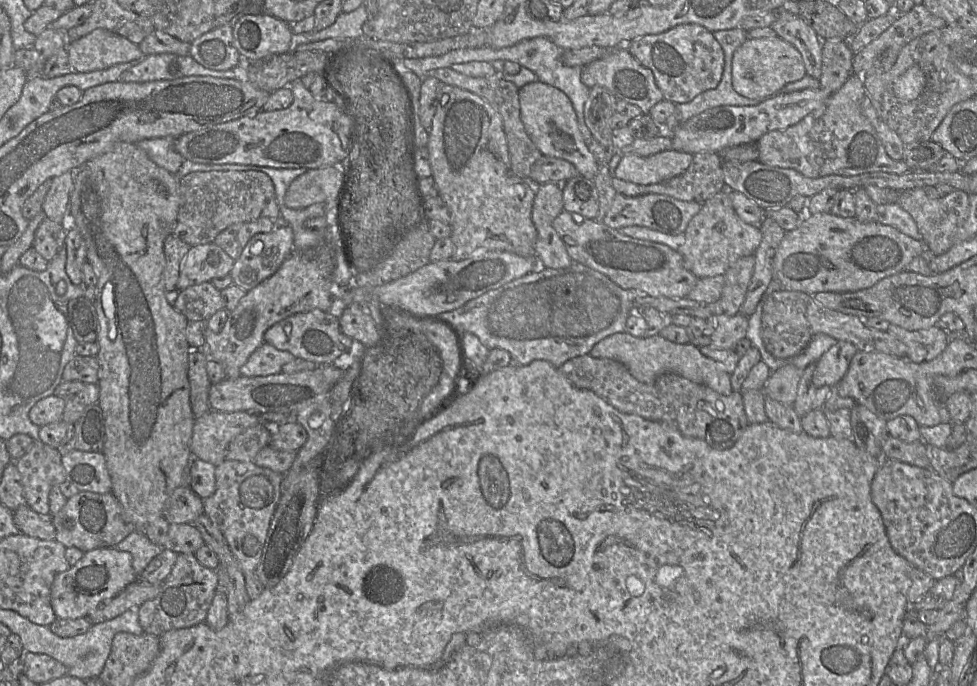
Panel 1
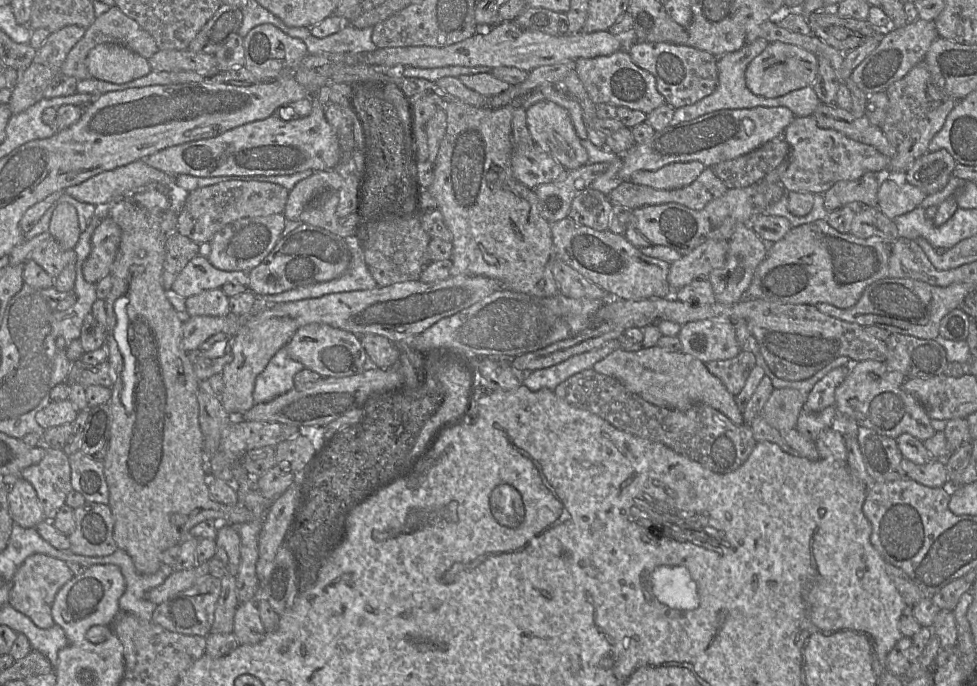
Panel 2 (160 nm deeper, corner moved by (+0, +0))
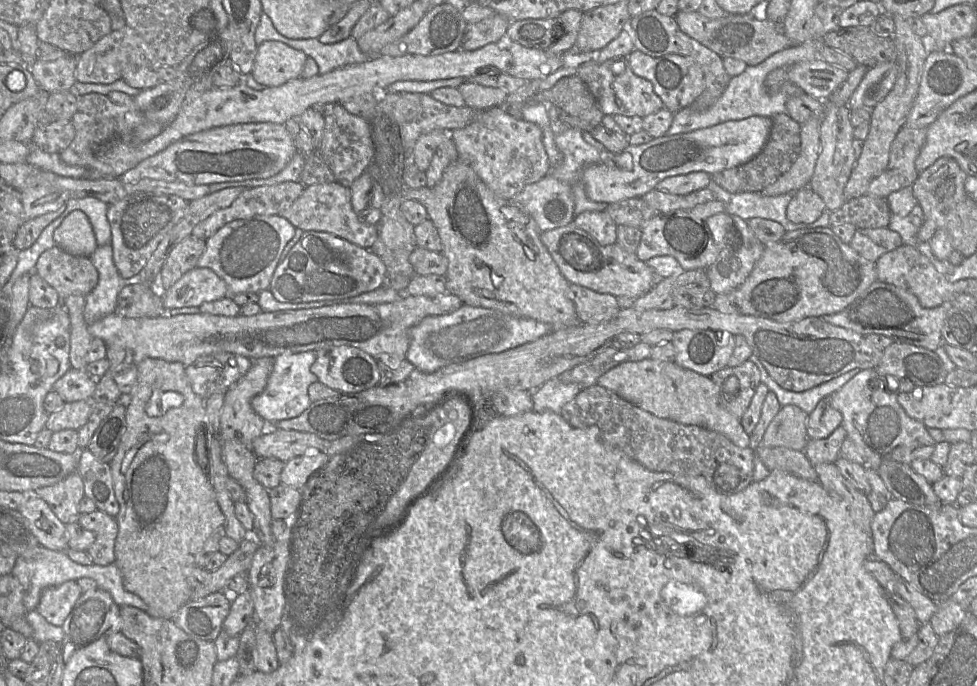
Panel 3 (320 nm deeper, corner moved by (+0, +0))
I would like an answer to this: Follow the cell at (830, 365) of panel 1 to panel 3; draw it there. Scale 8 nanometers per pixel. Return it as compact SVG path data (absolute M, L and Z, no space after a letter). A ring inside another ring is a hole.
M830 397L822 399L807 419L807 434L810 440L827 438L842 425L842 414L834 409Z

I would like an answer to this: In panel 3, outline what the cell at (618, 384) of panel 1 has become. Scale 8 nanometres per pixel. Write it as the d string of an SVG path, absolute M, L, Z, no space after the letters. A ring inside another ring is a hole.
M598 383L582 388L572 400L563 405L560 414L572 427L596 426L601 440L606 445L624 452L648 470L703 477L712 489L722 495L739 493L753 482L755 451L750 447L740 448L726 436L701 426L685 425L659 418Z

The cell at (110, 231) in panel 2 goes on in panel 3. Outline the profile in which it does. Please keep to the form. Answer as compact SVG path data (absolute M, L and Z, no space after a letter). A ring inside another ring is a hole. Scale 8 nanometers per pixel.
M136 192L108 205L106 216L111 230L113 262L122 278L138 279L159 243L184 217L188 203L176 195Z

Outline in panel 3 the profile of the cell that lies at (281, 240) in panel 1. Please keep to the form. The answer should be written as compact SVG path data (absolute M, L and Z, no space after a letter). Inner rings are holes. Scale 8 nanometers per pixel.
M307 231L277 265L268 290L280 302L339 302L386 283L386 266L371 250L328 232Z

